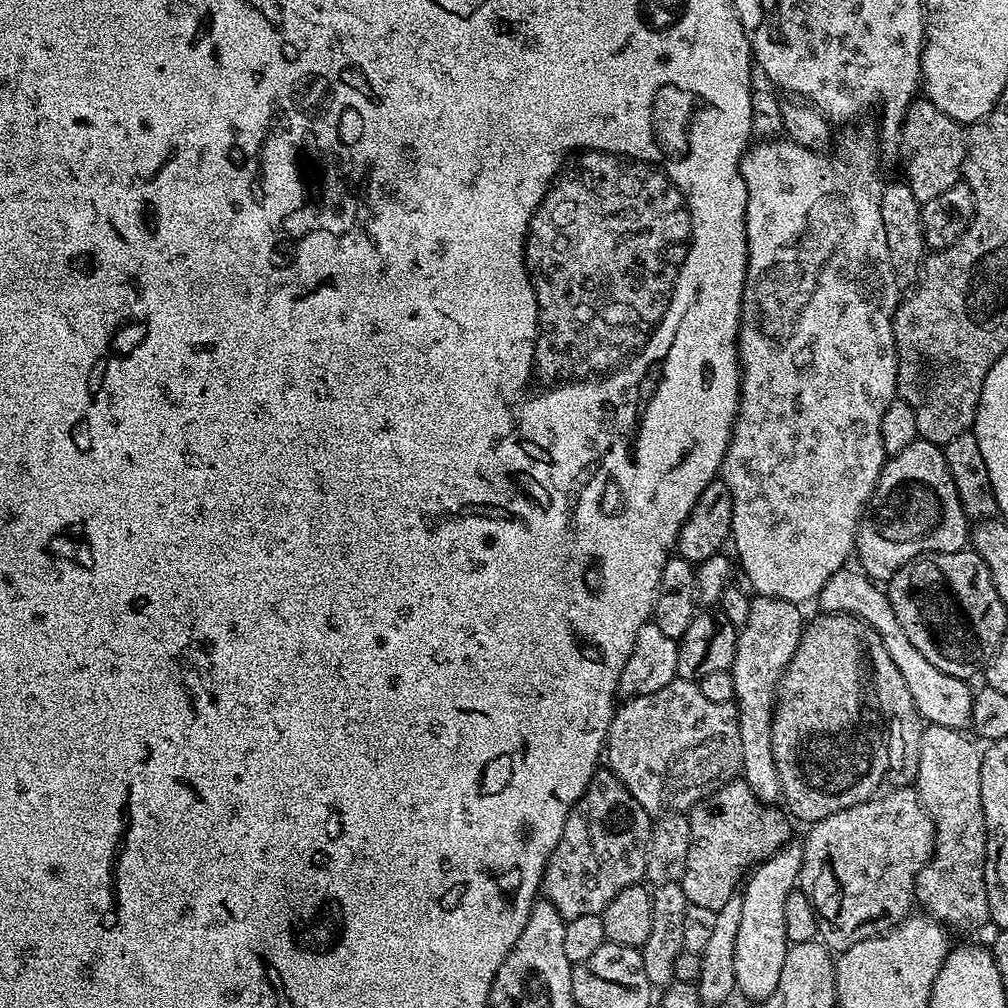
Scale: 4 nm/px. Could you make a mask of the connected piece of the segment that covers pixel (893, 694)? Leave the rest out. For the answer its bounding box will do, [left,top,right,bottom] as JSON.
[772,612,926,822]

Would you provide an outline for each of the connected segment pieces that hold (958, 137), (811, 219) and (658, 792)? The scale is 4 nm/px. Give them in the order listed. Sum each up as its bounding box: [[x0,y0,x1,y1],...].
[[899,98,968,206],[719,124,902,605],[606,678,742,814]]

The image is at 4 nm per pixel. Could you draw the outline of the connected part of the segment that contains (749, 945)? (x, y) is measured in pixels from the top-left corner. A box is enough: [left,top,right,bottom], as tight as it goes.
[734,843,803,1002]

